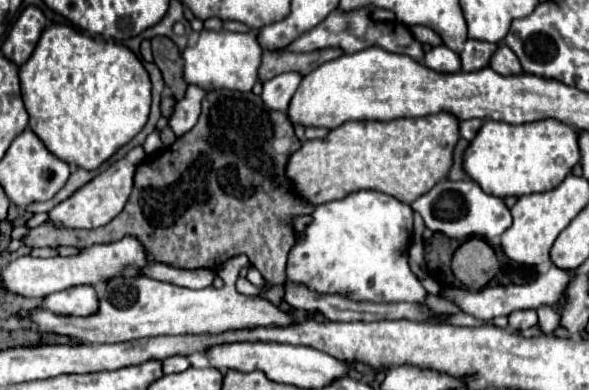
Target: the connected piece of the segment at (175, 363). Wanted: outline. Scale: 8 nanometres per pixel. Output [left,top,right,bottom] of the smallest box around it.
[162,356,190,374]

